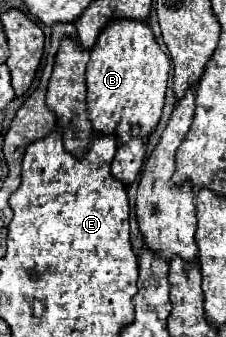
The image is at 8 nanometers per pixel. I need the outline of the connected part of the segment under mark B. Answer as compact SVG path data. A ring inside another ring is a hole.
M129 18L111 20L101 30L95 46L91 48L91 60L87 64L87 114L93 124L93 130L99 134L117 134L121 142L127 142L131 136L147 138L161 118L169 68L171 62L167 54L161 50L147 22Z

